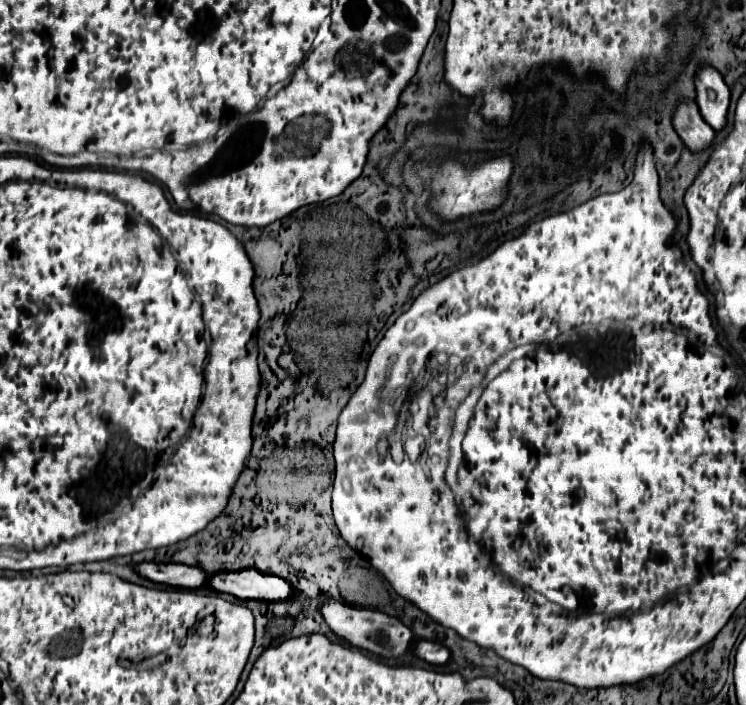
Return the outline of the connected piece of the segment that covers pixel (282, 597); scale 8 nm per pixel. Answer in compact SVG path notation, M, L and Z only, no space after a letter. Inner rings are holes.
M242 569L242 571L224 571L212 575L208 587L230 593L238 599L258 599L258 601L286 601L294 595L294 587L276 575L266 575L256 569Z

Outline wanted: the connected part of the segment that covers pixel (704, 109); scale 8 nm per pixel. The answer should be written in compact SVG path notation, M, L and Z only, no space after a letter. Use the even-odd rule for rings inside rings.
M704 67L696 75L696 91L698 91L698 109L704 121L714 129L722 131L728 121L728 107L730 107L730 87L724 83L722 75L712 69Z

